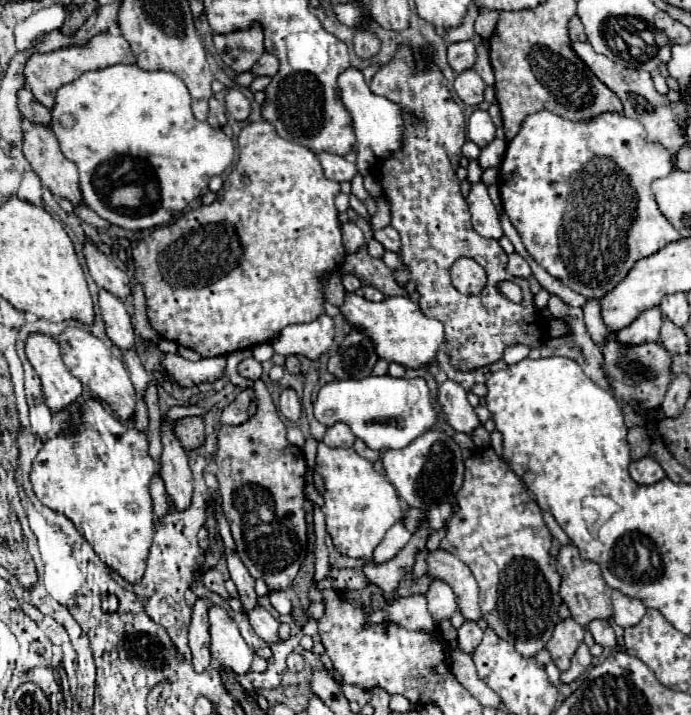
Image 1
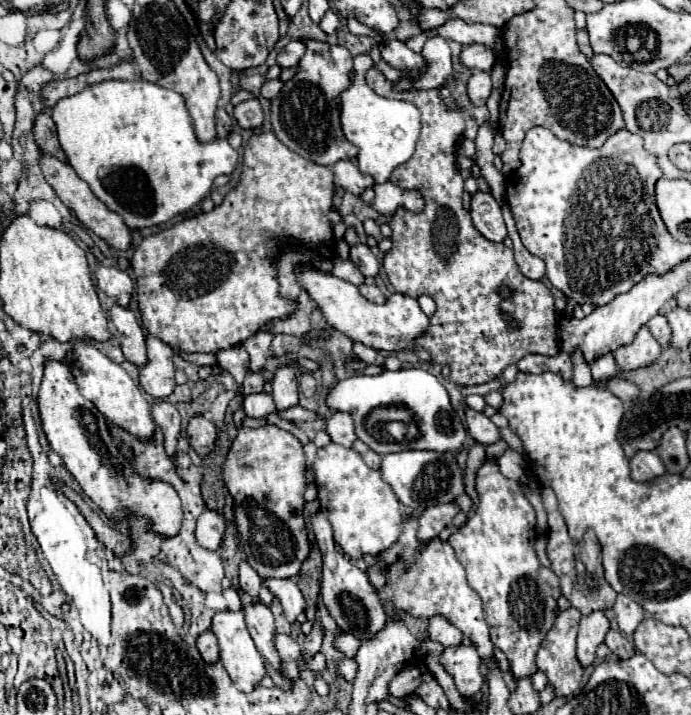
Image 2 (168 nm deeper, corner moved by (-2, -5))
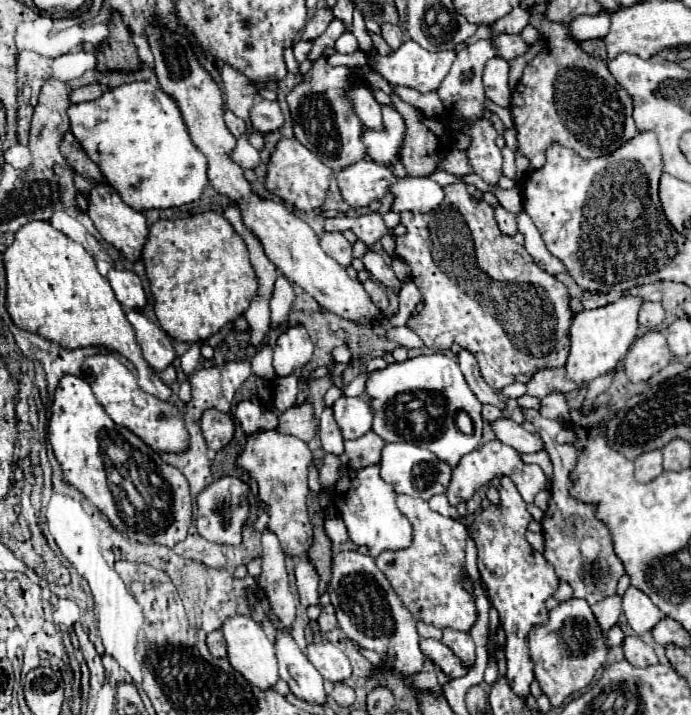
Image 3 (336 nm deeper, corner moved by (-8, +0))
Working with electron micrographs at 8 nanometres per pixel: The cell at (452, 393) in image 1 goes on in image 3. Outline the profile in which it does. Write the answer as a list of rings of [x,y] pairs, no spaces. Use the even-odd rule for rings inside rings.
[[[505,416],[491,422],[491,430],[499,442],[515,448],[517,452],[539,452],[539,450],[543,450],[543,442],[537,436],[523,430],[519,424],[515,424],[513,420],[509,420]]]

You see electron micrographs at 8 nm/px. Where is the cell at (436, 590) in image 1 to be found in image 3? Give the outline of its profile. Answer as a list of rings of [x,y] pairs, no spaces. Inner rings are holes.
[[[443,628],[443,644],[447,644],[467,666],[475,662],[475,644],[467,632],[459,632],[453,628]]]

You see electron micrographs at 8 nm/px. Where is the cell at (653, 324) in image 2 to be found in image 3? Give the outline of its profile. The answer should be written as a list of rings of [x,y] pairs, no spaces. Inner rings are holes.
[[[645,302],[645,306],[641,306],[639,310],[639,324],[643,328],[659,328],[665,322],[665,310],[659,302]]]

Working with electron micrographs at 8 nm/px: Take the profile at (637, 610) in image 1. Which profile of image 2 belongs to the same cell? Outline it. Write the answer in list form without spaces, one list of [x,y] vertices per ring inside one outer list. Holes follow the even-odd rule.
[[[617,595],[613,609],[615,609],[615,615],[617,615],[615,617],[617,625],[625,635],[631,635],[639,627],[639,623],[647,617],[643,607],[639,603],[635,603],[633,599],[625,597],[625,595]]]

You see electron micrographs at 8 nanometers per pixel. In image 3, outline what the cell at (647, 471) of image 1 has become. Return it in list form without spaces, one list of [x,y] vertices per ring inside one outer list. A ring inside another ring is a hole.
[[[659,450],[645,452],[635,460],[635,478],[639,482],[649,482],[657,478],[661,472],[663,472],[663,458]]]

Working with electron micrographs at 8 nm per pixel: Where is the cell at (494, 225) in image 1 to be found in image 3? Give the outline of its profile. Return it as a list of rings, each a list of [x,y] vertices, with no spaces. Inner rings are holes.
[[[501,204],[495,206],[495,220],[497,220],[497,226],[503,234],[507,236],[513,236],[517,232],[517,222],[515,222],[515,214],[505,210]]]

